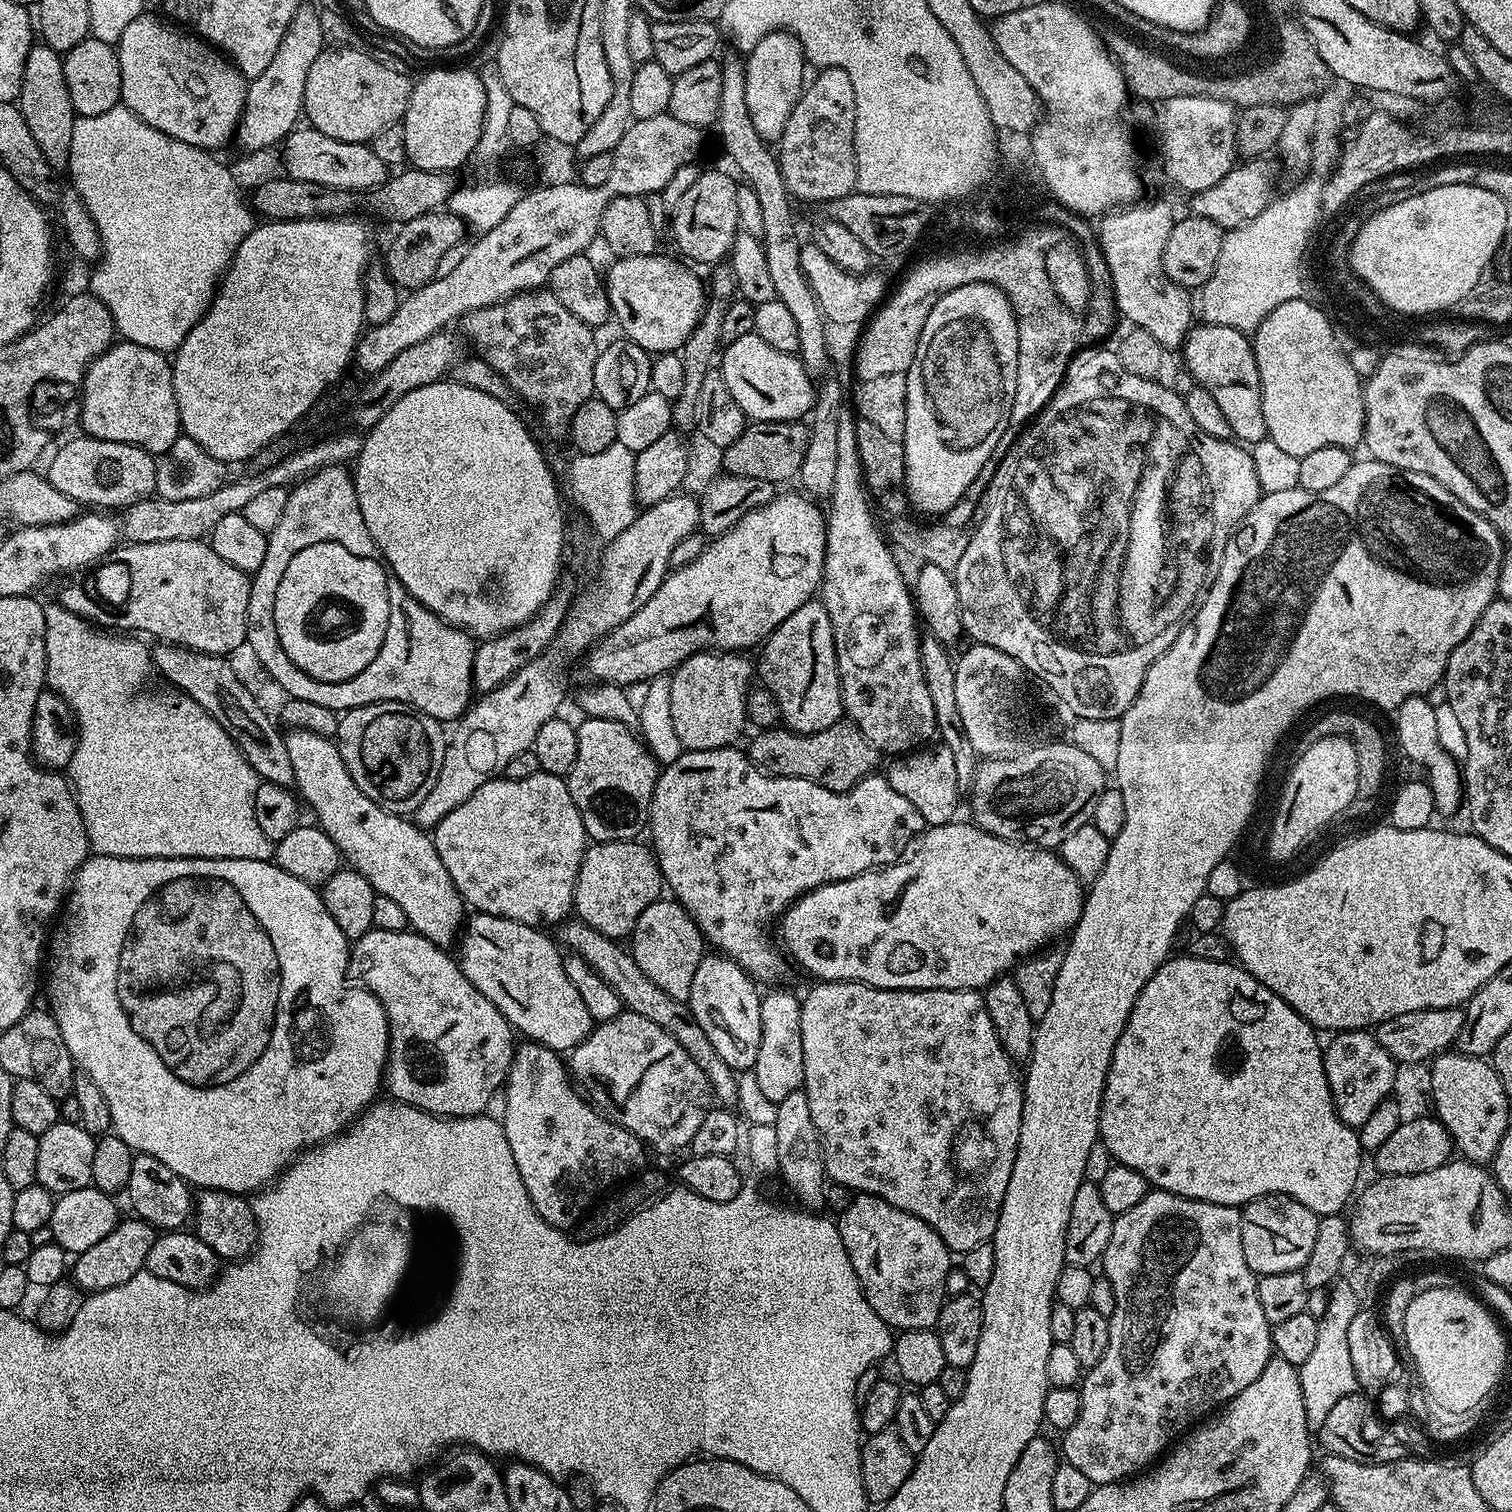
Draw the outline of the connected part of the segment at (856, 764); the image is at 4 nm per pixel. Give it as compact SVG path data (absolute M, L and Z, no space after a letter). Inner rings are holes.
M841 718L834 722L834 726L826 726L826 730L817 732L793 732L777 726L755 734L752 745L746 748L749 761L773 776L806 778L831 792L848 792L855 784L873 775L882 760L881 752L847 718Z

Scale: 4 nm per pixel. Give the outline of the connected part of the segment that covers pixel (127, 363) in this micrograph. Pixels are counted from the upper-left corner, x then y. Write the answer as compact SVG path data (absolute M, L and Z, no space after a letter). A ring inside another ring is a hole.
M126 339L113 343L89 364L78 396L78 412L79 408L81 429L95 440L139 444L142 450L163 454L182 435L169 357Z

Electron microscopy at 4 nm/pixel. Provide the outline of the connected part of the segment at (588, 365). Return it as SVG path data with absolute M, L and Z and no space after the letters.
M550 290L519 292L506 300L500 300L488 308L467 312L458 327L476 343L475 350L512 387L517 397L525 396L532 408L537 408L544 416L557 420L560 426L567 425L574 410L582 406L584 400L594 396L594 362L598 351L597 333L582 323Z

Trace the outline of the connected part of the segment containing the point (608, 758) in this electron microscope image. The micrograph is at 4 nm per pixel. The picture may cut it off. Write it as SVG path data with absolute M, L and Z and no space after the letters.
M584 718L581 721L576 730L578 758L574 758L574 766L569 770L566 779L570 798L574 798L574 806L578 806L578 814L582 814L582 826L586 826L588 839L592 842L636 840L639 832L645 831L648 822L648 808L652 805L652 795L658 775L656 759L644 747L643 739L629 725L613 720L591 718Z

